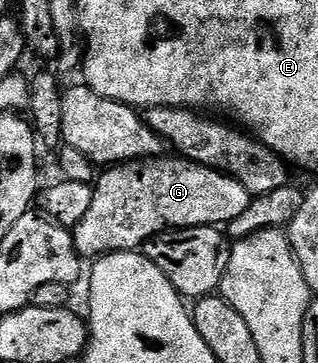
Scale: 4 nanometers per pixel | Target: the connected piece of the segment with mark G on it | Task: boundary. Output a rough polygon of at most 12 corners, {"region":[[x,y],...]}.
{"region":[[183,156],[110,166],[74,227],[81,259],[220,228],[253,196]]}

